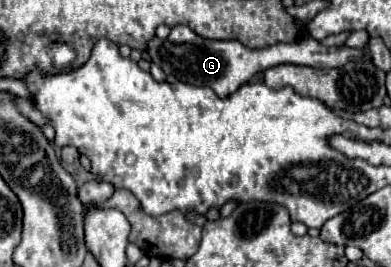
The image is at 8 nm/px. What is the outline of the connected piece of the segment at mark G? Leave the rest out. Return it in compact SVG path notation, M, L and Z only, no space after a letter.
M175 25L167 39L153 37L149 41L147 53L151 55L153 63L157 63L167 75L175 75L181 83L195 85L195 87L211 87L217 97L225 99L227 95L235 93L241 85L253 79L257 73L283 65L309 65L309 67L339 67L347 61L357 61L365 53L361 49L349 47L323 47L313 37L303 37L295 43L277 43L265 49L247 49L239 41L209 41L193 33L187 25Z

